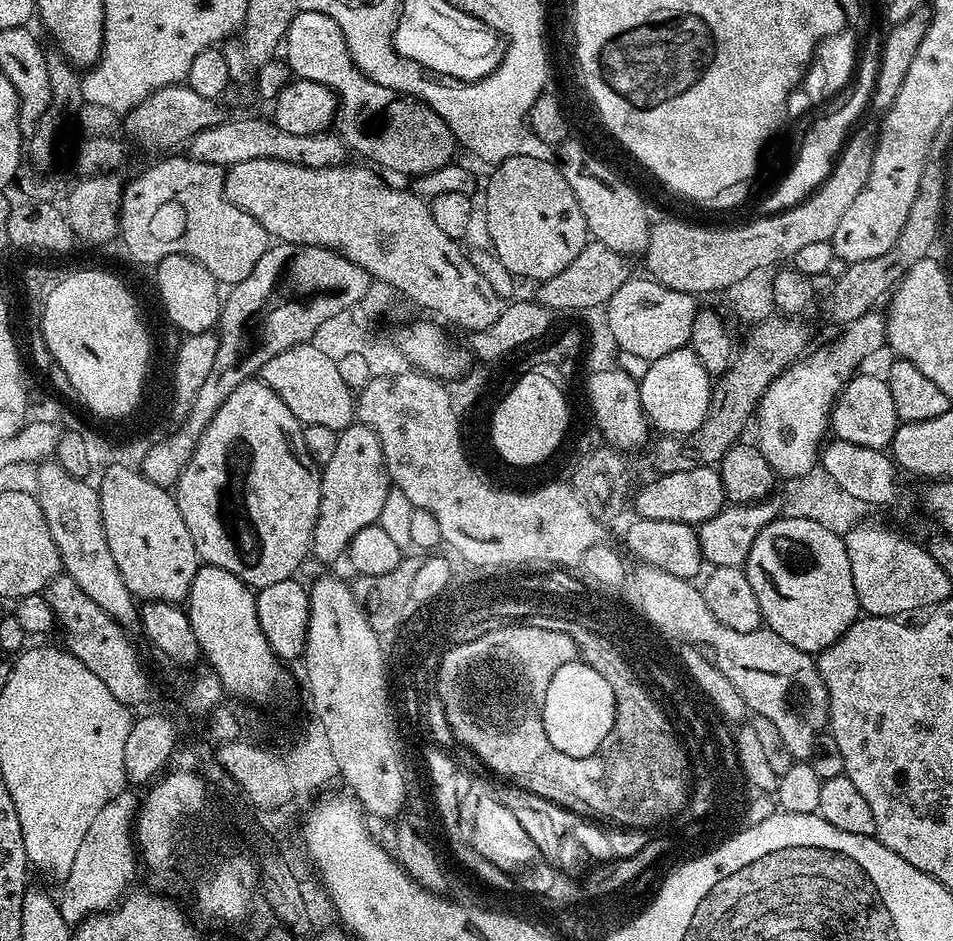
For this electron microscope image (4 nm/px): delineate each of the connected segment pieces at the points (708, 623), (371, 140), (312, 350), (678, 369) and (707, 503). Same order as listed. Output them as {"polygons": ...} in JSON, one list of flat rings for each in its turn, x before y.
{"polygons":[[[643,562,637,565,633,572,631,569,630,580,636,583,636,596,640,599,638,609,643,613,648,612,648,616,659,624,664,632,680,636,685,645,712,650,716,655,716,668,722,670,722,674,730,678,734,690,742,694,749,713,774,722,774,727,778,729,778,734,782,734,782,742,786,742,786,750,790,750,793,761,807,761,808,755,816,748,816,739,819,738,820,731,823,733,828,723,828,695,820,671,816,669,815,659,809,653,798,650,798,646,790,646,786,638,778,638,778,634,771,632,767,626,761,626,758,630,746,634,738,634,738,630,722,626,722,622,714,618,710,606,706,606,703,591,693,581,683,580,675,574,666,574,666,570,658,570]],[[297,11,293,16,288,33,284,35,282,56,293,77,301,80,313,80,326,86,338,97,338,116,344,125,338,129,345,145,356,152,361,152,368,161,381,169,389,168,392,172,401,172,407,178,425,176,427,172,438,170,442,166,453,163,455,152,458,152,456,135,450,126,429,104,421,104,401,93,390,90,386,86,378,86,370,78,363,76,350,58,348,47,342,38,342,30,338,30,338,22,330,18,330,14]],[[311,342,274,354,274,358,260,368,258,376,282,402,286,402,286,406,290,406,290,414,303,425,330,426,330,430,341,433,354,423,353,389,342,380,334,359,322,354]],[[688,346,651,361,638,383,642,406,651,427,661,428,661,433,677,438,683,438,702,426,714,399,713,377,709,376,702,362,698,362,698,354,694,354]],[[715,467,678,470,678,474,660,474,636,492,636,513,642,520,669,520,699,526,713,520,726,507,724,487]]]}

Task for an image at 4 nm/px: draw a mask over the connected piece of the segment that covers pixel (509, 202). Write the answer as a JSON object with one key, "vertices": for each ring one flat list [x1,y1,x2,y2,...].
{"vertices":[[515,156,495,165,491,172,488,189,484,192,484,220,488,223,488,236,492,239,491,250,510,274,517,278,525,276,528,280,543,282,562,274,562,270,566,270,566,266,570,266,570,262,582,254,590,237,578,198,574,198,574,190,570,190,566,178,562,178,559,167,551,159]]}

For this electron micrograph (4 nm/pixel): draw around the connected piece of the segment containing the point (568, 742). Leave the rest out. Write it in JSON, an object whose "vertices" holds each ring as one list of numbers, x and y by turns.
{"vertices":[[585,662,562,666,544,695,544,729,546,738,562,754,592,756,602,746,615,725,614,690,597,670]]}

